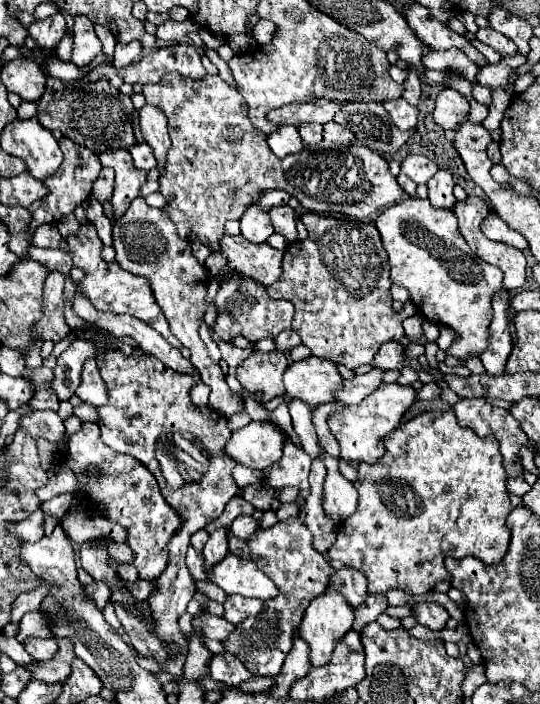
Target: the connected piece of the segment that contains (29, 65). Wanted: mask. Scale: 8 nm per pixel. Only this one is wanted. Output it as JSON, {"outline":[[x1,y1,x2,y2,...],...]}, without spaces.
{"outline":[[13,59,3,65,1,81,7,87,7,91,17,93,21,99,33,101,43,95,47,77,35,61]]}

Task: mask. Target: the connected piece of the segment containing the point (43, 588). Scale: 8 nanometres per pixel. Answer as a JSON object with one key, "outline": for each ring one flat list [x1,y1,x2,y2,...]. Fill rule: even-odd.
{"outline":[[39,585,39,587,35,587,35,589,27,591,27,593,21,593,21,595,15,599,15,603,13,603,11,623,17,623,17,621,23,617,23,613,39,609,41,603,43,603,43,599,49,595,49,591,51,591,49,585]]}

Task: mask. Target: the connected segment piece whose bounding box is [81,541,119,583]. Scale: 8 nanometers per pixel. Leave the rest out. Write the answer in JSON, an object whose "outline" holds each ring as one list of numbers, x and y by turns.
{"outline":[[89,541,81,543,81,567,93,577,93,579,107,579,107,583,115,583,117,573,109,567,111,555,103,549,91,549]]}

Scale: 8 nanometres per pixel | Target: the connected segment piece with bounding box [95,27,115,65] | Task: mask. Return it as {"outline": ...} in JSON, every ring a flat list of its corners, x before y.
{"outline":[[95,27,95,31,97,31,97,37,99,37,101,43,103,43,103,55,107,57,107,65,111,65,111,61,113,61,113,51,115,51,115,37,113,37,113,33,107,31,105,27]]}

